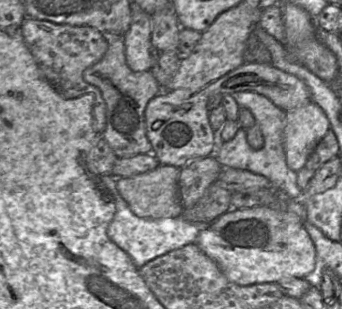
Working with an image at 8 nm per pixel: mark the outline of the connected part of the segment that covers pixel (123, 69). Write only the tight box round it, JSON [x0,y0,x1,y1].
[83,35,162,158]

